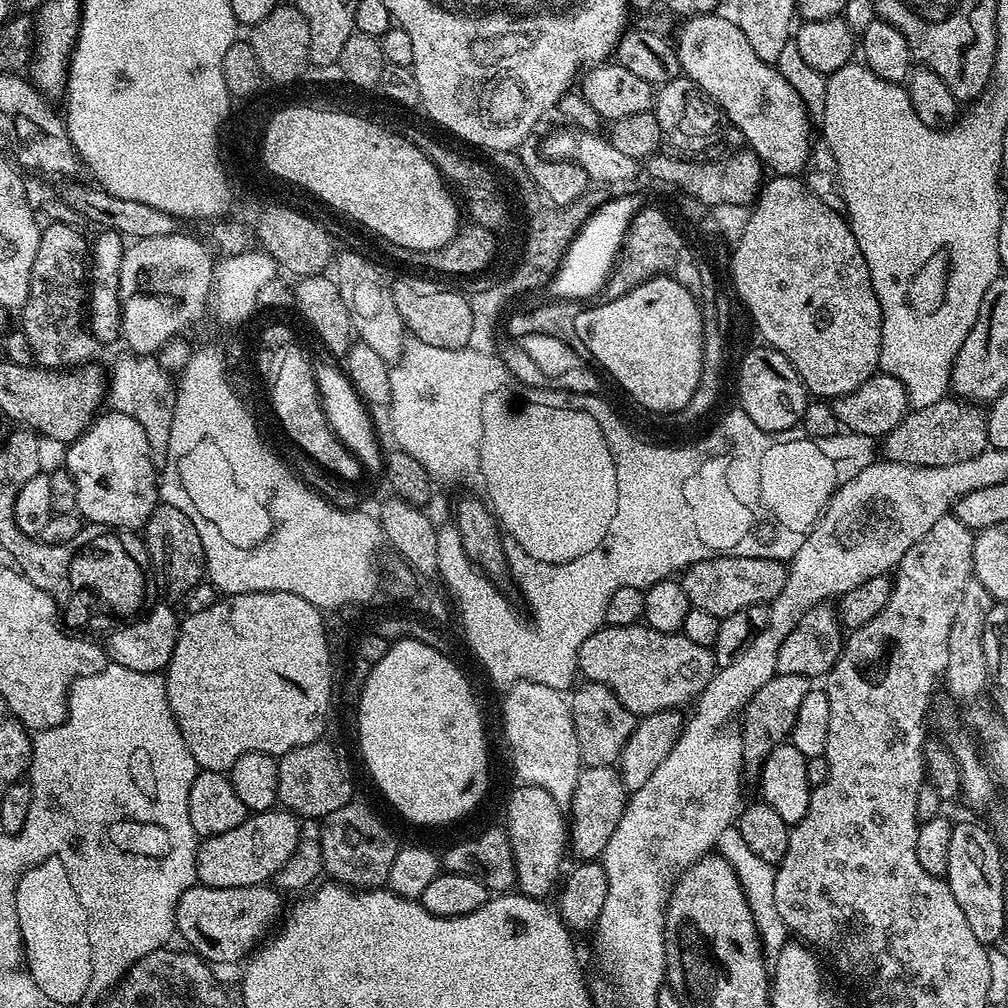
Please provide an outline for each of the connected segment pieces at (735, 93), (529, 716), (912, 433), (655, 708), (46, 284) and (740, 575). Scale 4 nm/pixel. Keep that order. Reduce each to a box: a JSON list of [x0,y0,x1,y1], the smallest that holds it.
[[674,14,810,177],[504,680,584,807],[883,398,989,466],[577,622,717,718],[22,223,98,370],[679,556,787,617]]

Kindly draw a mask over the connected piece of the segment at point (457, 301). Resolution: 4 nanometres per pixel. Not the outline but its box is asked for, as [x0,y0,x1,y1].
[391,276,473,350]

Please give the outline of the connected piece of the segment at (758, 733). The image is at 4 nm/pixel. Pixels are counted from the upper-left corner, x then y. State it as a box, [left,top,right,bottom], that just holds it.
[740,674,814,778]

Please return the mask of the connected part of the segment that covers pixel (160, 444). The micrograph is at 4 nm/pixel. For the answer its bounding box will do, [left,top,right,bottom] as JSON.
[108,354,176,471]

